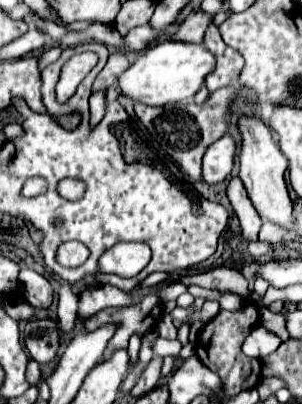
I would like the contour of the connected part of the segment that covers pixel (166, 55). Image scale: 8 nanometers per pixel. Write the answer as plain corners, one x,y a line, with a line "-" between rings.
164,40
154,48
148,48
138,60
120,76
122,94
136,98
148,106
166,106
174,102
188,102
200,90
202,82
216,68
216,58
202,44

